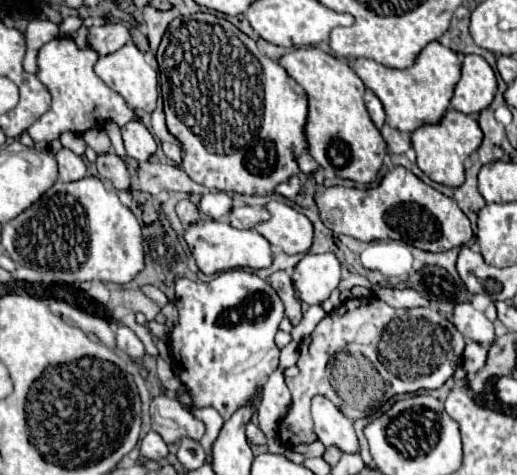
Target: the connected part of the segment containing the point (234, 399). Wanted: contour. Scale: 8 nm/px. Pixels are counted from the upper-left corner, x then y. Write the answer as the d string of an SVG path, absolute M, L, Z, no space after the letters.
M231 269L219 273L207 283L179 279L175 307L179 311L179 323L169 333L175 373L191 395L195 407L213 407L223 419L229 419L237 409L255 401L257 393L279 365L279 349L273 337L279 331L279 321L283 319L283 303L275 289L255 273Z

